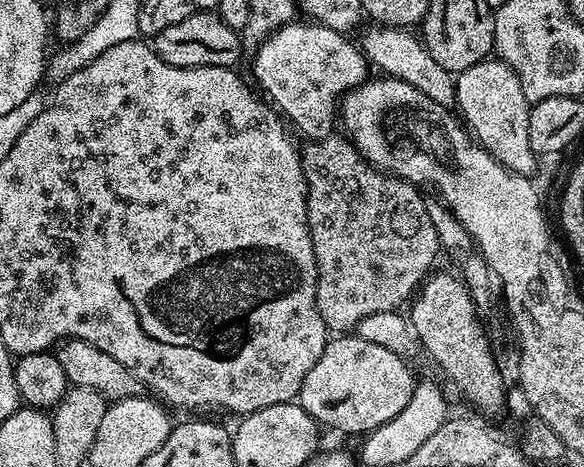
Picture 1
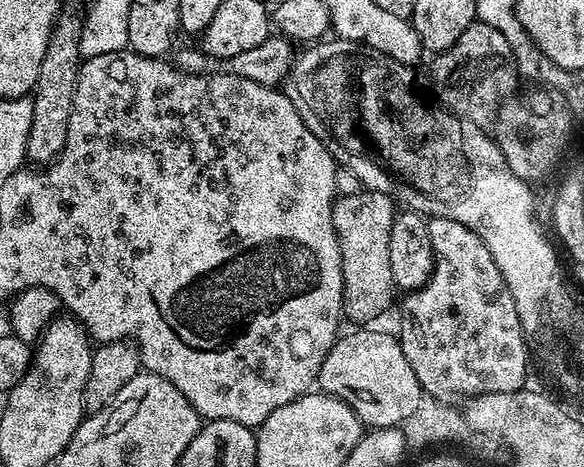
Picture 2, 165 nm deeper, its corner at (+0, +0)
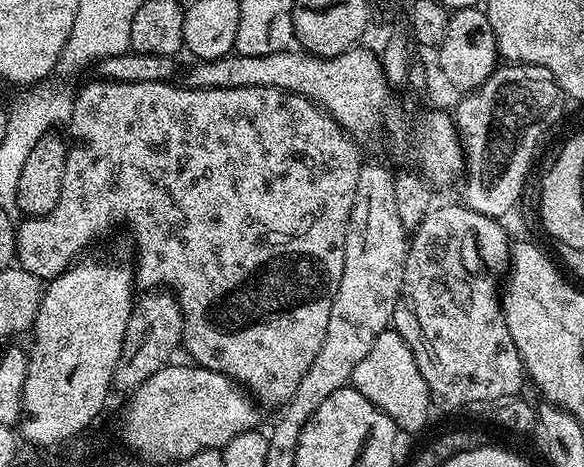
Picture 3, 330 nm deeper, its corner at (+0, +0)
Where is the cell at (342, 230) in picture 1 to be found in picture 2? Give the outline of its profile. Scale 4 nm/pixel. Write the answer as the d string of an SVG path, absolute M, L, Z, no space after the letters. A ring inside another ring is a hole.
M359 191L337 199L332 208L332 221L342 254L344 316L364 320L360 322L372 322L375 316L382 315L392 304L394 285L390 268L390 232L398 208L389 193Z

